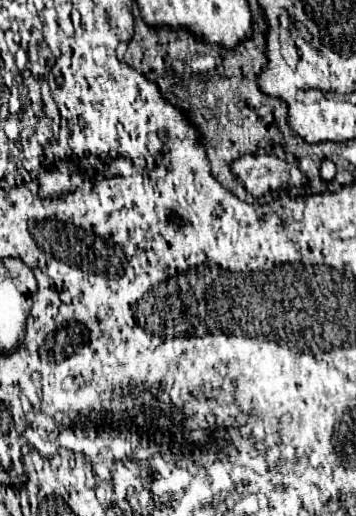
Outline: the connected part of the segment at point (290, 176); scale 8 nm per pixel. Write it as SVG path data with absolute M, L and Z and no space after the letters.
M245 153L229 163L233 175L243 183L247 193L261 197L267 191L281 187L307 187L309 181L305 173L277 155L257 155Z

